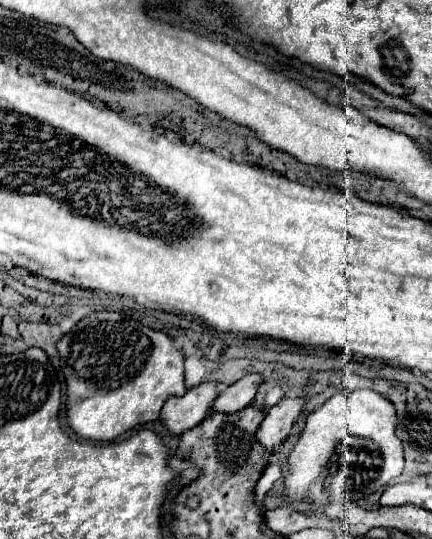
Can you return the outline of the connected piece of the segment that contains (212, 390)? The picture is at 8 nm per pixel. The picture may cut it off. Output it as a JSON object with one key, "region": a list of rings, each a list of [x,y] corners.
{"region":[[[201,383],[187,389],[181,397],[169,397],[161,409],[161,419],[171,433],[183,433],[197,423],[201,423],[213,407],[213,401],[219,395],[221,383]]]}

